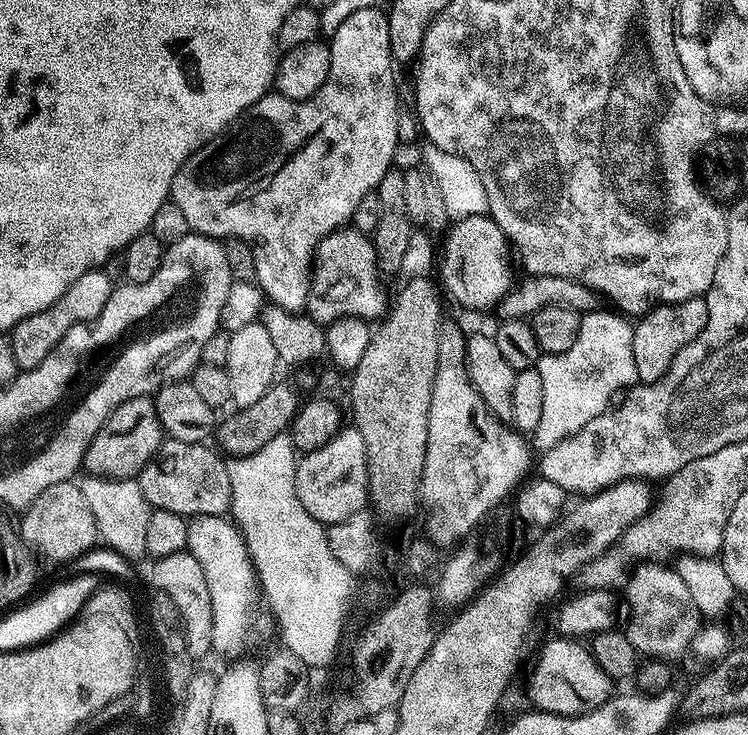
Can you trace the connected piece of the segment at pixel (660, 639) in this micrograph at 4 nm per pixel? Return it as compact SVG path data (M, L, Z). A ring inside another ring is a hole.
M643 561L627 577L626 600L631 617L627 626L624 626L624 633L641 657L655 658L661 662L680 660L687 654L691 644L693 647L701 631L702 617L685 599L684 583L677 579L675 571L668 569L667 572L656 564L659 563Z

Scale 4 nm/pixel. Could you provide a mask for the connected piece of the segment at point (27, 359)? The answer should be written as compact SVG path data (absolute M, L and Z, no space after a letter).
M91 268L82 274L82 278L78 278L78 282L74 282L74 286L70 286L70 290L66 290L66 294L62 294L62 298L58 298L58 302L54 302L54 306L38 314L30 314L30 318L22 318L22 322L13 326L10 333L17 369L29 372L38 366L38 362L42 362L42 358L46 358L46 354L50 354L50 350L54 350L54 346L58 346L58 342L62 342L62 338L66 338L66 330L79 324L89 324L98 318L98 314L102 314L102 306L110 302L113 287L114 282L106 273L100 268Z

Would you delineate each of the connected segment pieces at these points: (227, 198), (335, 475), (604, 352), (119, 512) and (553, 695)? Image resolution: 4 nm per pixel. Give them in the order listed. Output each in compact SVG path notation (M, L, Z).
M380 6L356 10L345 21L341 22L336 32L330 36L330 74L326 74L326 82L309 100L291 100L279 94L269 94L254 102L233 122L227 130L219 132L206 146L202 146L187 162L180 167L172 183L170 202L182 210L189 229L198 236L210 236L221 242L233 236L250 246L254 254L255 283L261 293L275 307L287 312L303 313L308 307L308 294L312 281L312 261L316 258L316 247L335 228L345 227L351 221L354 210L358 210L358 202L366 198L366 194L375 192L382 178L393 167L392 159L396 156L396 143L400 140L400 100L396 97L396 72L392 51L390 50L390 22L388 13Z
M354 426L340 431L313 452L305 452L296 465L296 493L306 510L319 524L346 522L355 512L365 511L368 498L366 442Z
M589 310L581 315L578 338L574 338L574 346L570 346L570 350L553 356L541 355L538 367L542 374L542 419L538 421L534 433L534 439L540 450L558 446L558 442L576 435L578 430L582 430L582 426L586 426L586 422L607 412L621 393L637 383L634 370L633 325L615 311L612 311L613 313L600 311Z
M85 475L85 480L79 481L82 498L90 506L90 514L94 514L96 535L108 548L121 552L128 560L145 559L146 525L150 523L153 509L146 502L146 494L142 494L139 479L111 480L109 476Z
M555 638L548 640L536 656L536 665L528 676L528 700L538 712L549 712L555 716L581 716L602 706L614 695L614 681L602 670L584 648L579 639Z

